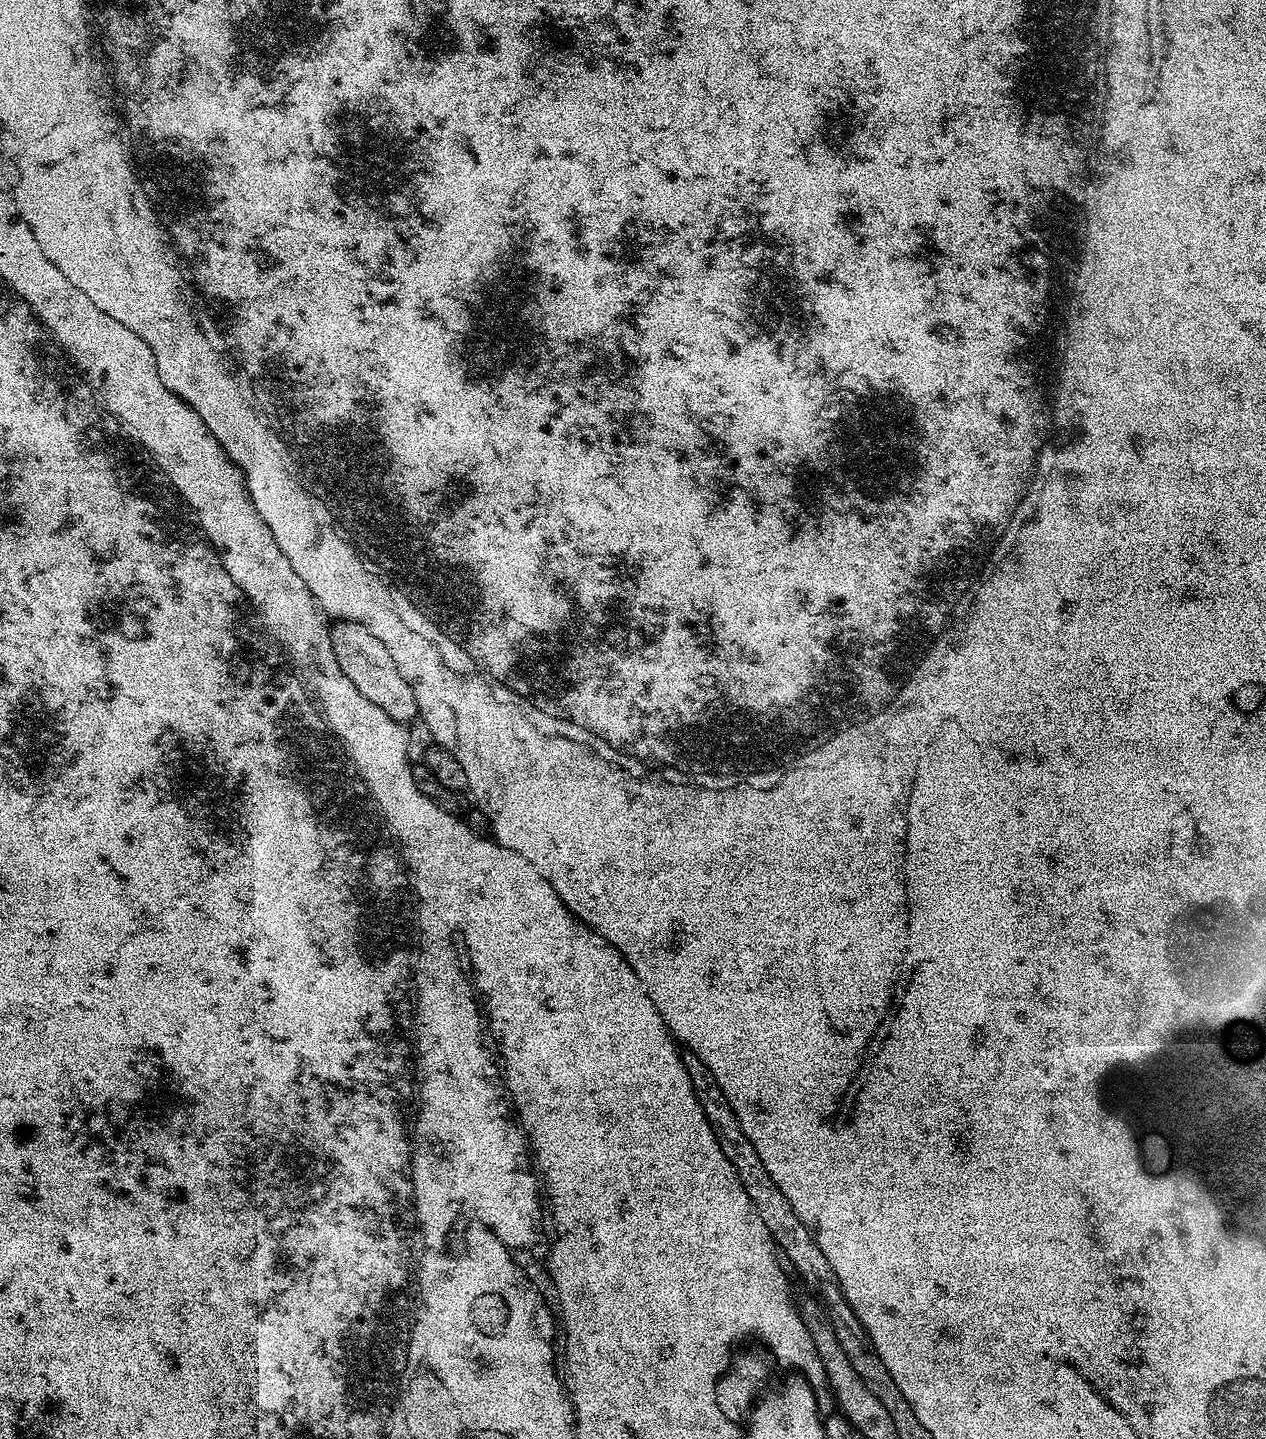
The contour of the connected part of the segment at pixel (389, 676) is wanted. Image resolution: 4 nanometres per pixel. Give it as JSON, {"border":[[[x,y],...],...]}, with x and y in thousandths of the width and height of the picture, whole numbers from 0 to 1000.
{"border":[[[267,431],[261,434],[262,448],[264,449],[264,457],[267,457],[268,465],[276,474],[280,475],[284,482],[288,483],[292,488],[295,488],[302,493],[318,503],[324,502],[324,500],[329,500],[331,498],[329,493],[329,486],[327,484],[327,479],[324,475],[321,475],[312,462],[311,457],[308,457],[305,449],[302,449],[302,446],[299,446],[299,443],[295,443],[295,441],[292,441],[292,438],[289,438],[289,435],[286,435],[279,431]]]}

